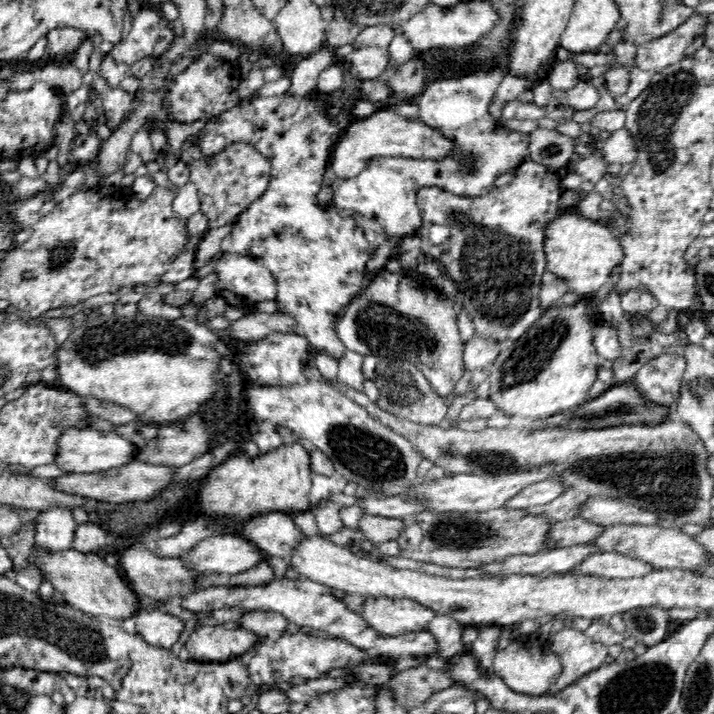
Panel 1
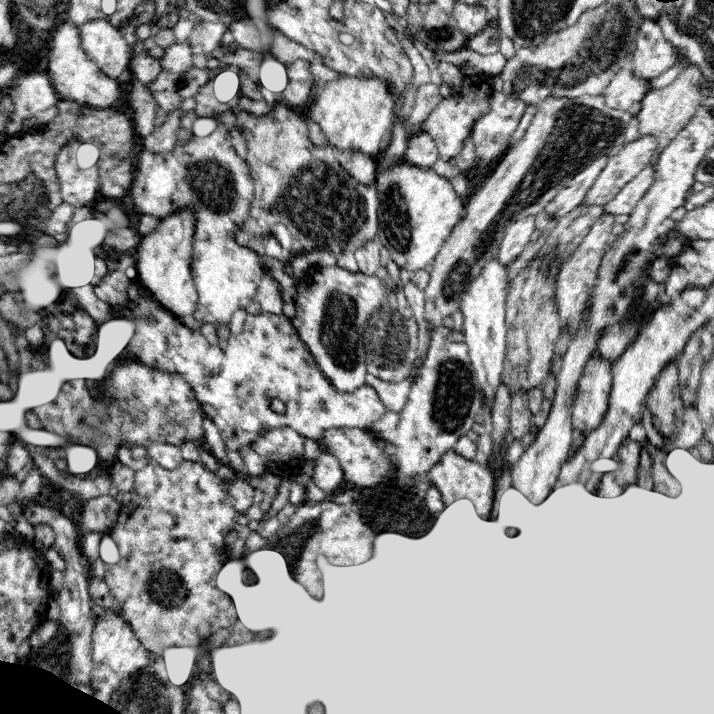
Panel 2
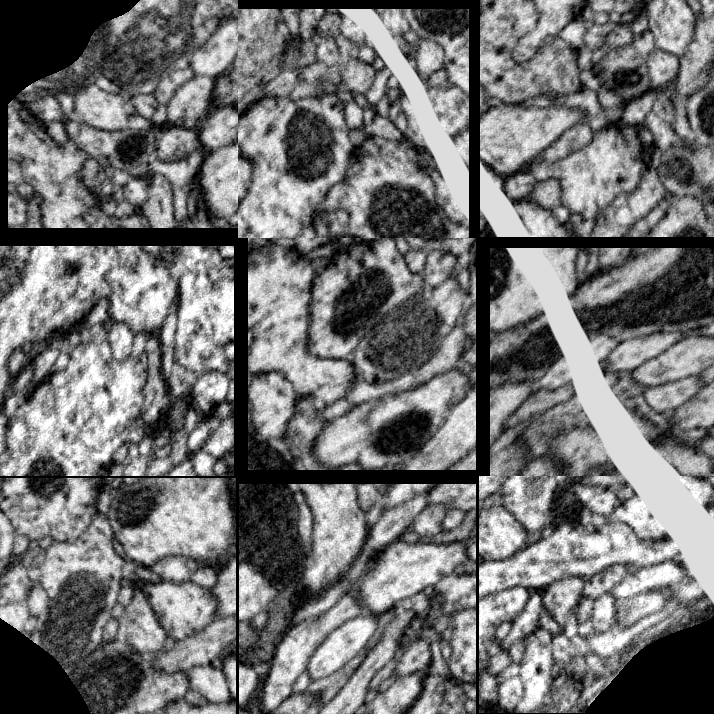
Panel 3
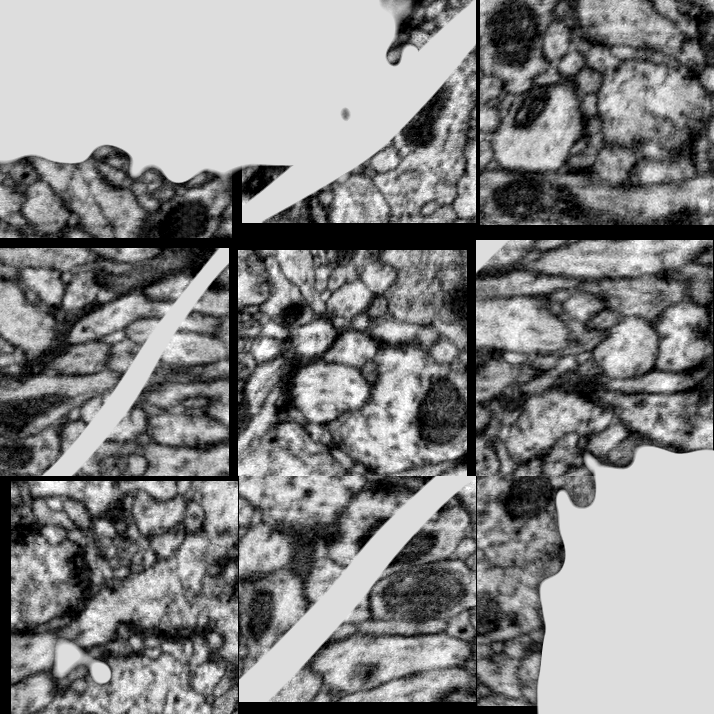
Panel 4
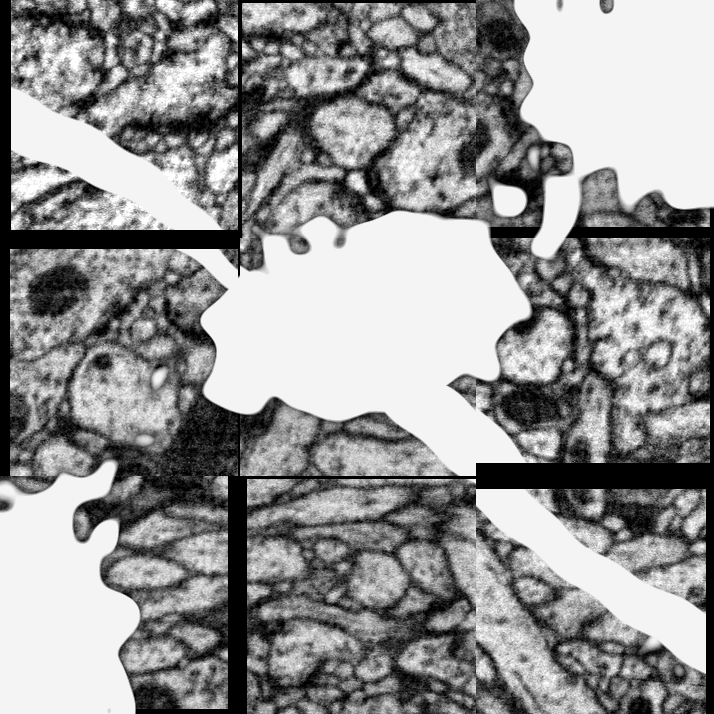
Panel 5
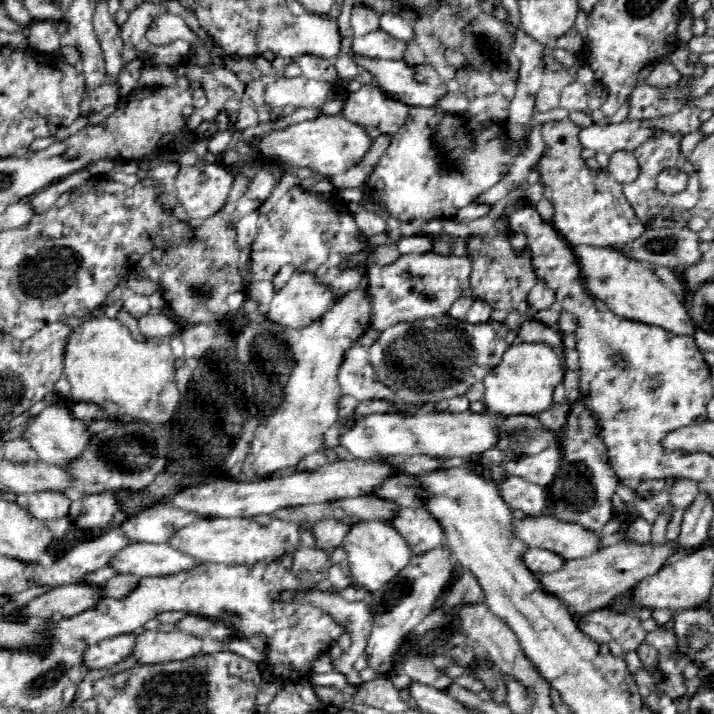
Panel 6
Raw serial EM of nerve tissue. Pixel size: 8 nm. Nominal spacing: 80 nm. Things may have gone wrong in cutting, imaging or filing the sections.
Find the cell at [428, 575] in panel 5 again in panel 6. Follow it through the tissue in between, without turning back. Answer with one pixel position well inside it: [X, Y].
[422, 533]

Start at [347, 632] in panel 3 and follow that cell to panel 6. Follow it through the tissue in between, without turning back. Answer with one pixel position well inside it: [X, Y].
[144, 560]

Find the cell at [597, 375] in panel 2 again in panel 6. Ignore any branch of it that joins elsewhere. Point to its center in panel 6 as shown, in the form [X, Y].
[376, 553]

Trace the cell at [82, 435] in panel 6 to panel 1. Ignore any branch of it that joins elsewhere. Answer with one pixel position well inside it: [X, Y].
[85, 450]

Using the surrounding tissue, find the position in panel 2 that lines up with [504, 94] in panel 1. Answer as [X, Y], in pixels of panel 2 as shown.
[156, 133]

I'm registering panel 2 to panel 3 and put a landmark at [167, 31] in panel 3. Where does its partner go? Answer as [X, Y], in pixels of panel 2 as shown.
[24, 188]

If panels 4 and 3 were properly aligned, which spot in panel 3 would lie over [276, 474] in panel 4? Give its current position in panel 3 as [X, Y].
[221, 306]

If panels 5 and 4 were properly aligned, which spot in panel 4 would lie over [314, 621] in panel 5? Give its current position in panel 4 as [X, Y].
[554, 390]

